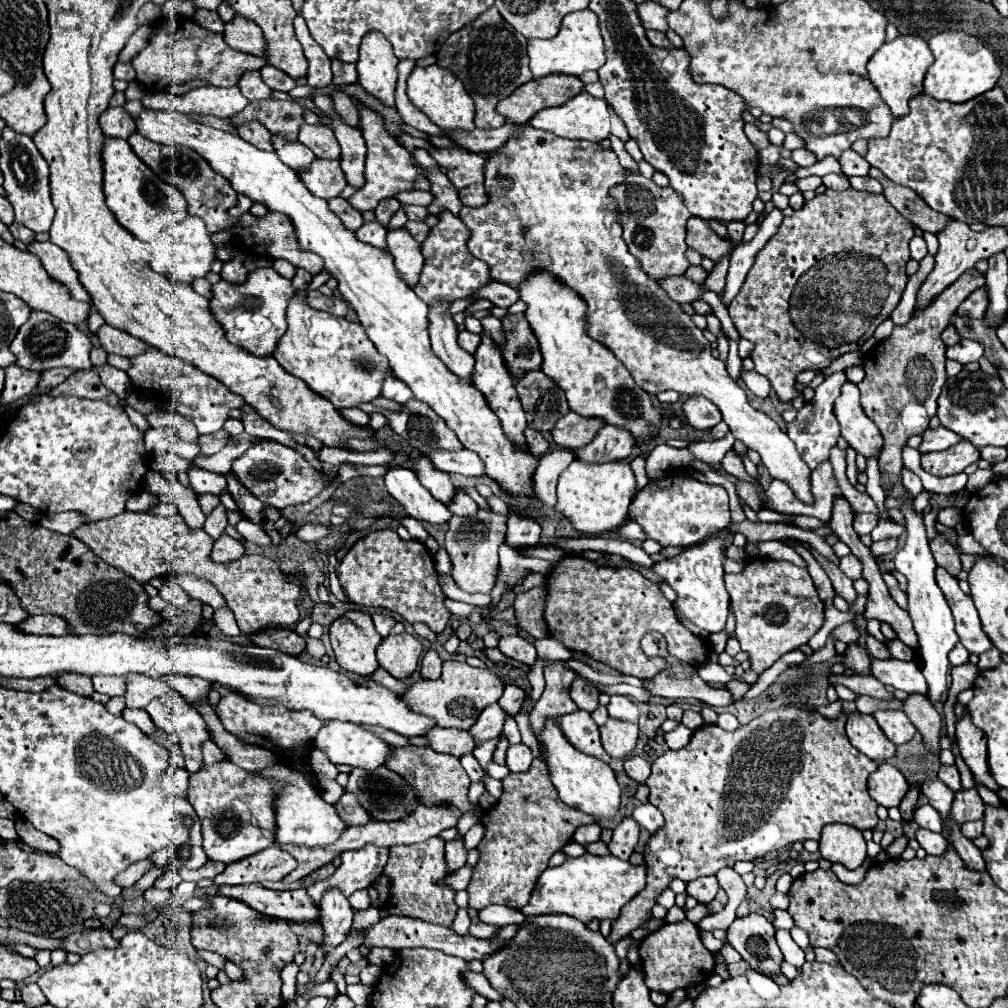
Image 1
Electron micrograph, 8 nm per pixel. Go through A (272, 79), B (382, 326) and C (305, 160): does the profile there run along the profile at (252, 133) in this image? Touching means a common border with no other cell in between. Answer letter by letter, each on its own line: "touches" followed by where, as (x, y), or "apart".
A: apart
B: touches (252, 144)
C: touches (272, 142)

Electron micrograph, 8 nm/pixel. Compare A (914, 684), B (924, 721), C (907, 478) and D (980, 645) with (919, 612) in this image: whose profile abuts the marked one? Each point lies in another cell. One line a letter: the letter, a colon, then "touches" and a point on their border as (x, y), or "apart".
A: touches (924, 677)
B: touches (929, 701)
C: touches (904, 485)
D: touches (948, 604)

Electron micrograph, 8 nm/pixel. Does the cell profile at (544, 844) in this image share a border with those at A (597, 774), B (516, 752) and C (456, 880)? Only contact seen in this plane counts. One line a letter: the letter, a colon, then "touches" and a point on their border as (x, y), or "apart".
A: touches (558, 794)
B: touches (523, 771)
C: touches (470, 878)

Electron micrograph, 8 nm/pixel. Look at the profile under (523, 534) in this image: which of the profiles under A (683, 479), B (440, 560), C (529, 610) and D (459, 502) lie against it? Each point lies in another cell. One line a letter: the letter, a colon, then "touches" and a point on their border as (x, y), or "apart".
A: apart
B: apart
C: apart
D: apart

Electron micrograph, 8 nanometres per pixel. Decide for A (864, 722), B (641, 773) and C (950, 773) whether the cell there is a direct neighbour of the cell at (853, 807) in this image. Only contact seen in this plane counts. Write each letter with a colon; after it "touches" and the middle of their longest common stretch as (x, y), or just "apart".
A: touches (854, 746)
B: touches (650, 773)
C: apart

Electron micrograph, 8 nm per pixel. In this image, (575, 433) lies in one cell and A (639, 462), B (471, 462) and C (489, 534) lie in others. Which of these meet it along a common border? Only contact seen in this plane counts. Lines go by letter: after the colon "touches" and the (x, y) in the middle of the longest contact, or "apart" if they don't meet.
A: apart
B: apart
C: apart

